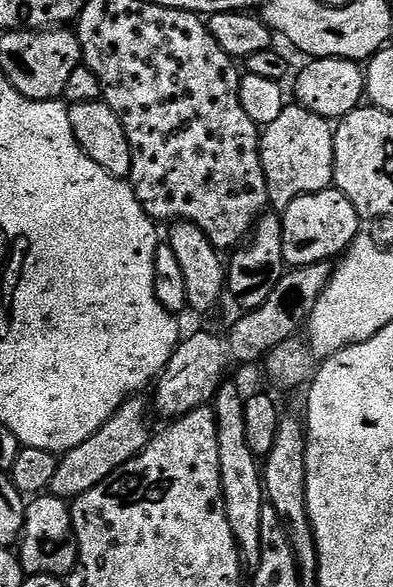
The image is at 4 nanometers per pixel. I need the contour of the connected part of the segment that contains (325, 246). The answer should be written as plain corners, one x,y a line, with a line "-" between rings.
336,189
295,197
295,201
291,201
291,205
287,205
287,209
280,212
280,217
283,229
283,257
290,268
336,260
349,250
363,226
363,220
357,214
355,205
351,205
345,194

